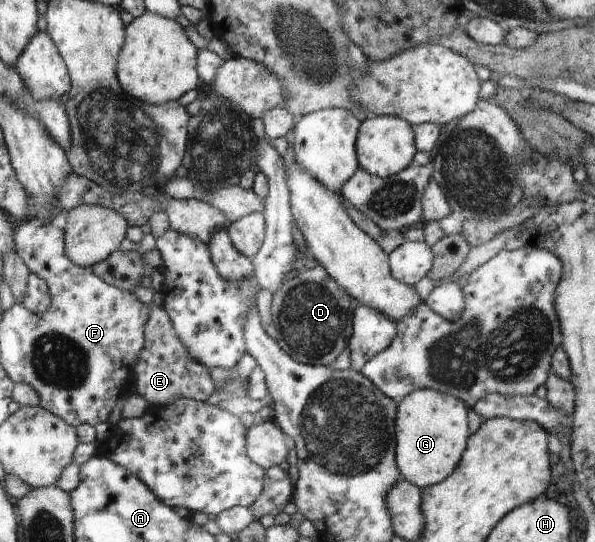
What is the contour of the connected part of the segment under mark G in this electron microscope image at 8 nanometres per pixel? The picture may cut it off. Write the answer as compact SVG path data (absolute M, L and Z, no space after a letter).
M416 389L396 408L396 465L405 481L424 489L445 480L459 464L469 435L466 404L449 393Z

